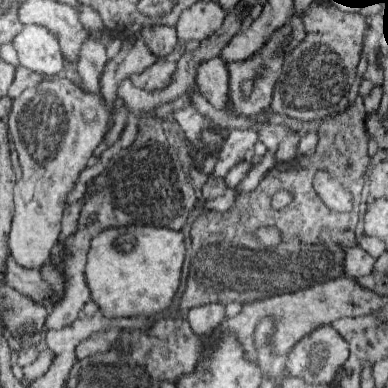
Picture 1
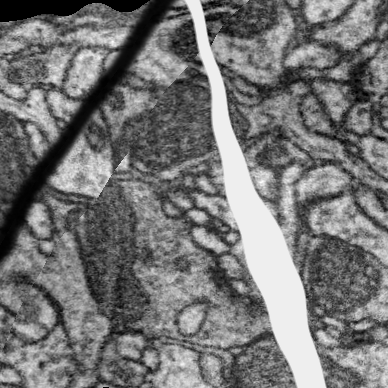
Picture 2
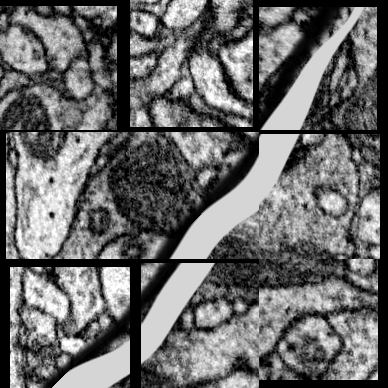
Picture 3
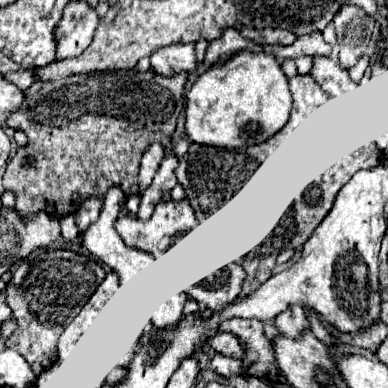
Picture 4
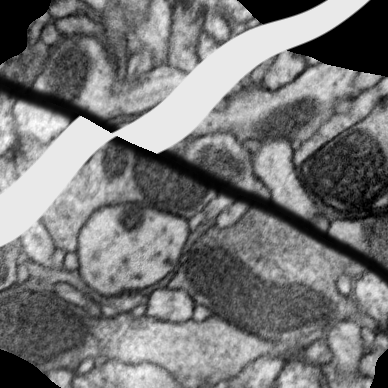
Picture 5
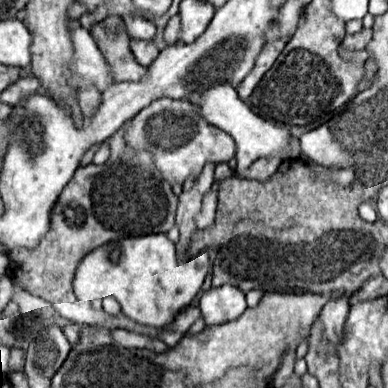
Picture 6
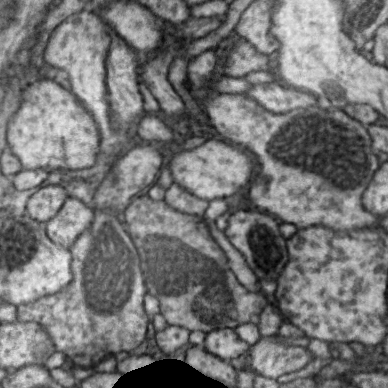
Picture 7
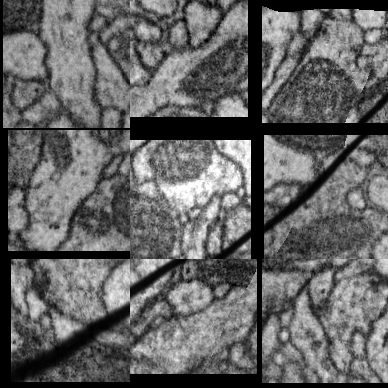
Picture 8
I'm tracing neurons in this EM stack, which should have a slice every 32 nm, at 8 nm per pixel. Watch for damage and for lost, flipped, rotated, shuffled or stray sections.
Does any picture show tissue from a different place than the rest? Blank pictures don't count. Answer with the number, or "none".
7

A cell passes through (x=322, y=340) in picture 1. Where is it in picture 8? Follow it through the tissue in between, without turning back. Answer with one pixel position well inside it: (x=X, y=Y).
(x=321, y=284)

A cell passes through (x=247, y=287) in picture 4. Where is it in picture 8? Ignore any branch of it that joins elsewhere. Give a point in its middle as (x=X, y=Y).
(x=125, y=212)

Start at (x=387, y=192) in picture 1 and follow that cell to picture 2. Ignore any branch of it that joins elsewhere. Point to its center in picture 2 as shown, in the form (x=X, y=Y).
(x=212, y=365)

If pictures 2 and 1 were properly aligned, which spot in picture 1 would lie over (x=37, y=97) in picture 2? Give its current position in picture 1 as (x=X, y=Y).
(x=55, y=337)

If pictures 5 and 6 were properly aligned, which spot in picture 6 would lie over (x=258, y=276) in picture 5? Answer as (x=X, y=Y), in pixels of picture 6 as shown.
(x=288, y=242)

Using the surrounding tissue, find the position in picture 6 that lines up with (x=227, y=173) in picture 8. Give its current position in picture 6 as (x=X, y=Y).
(x=218, y=143)

